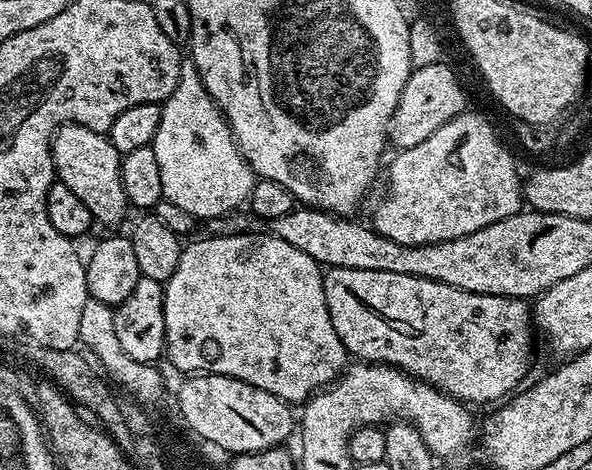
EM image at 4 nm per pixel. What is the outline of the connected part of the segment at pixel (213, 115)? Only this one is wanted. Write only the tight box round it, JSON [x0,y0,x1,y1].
[151,61,255,220]

